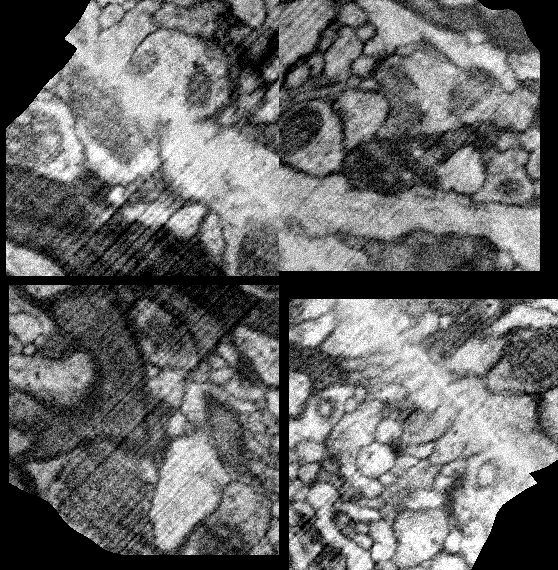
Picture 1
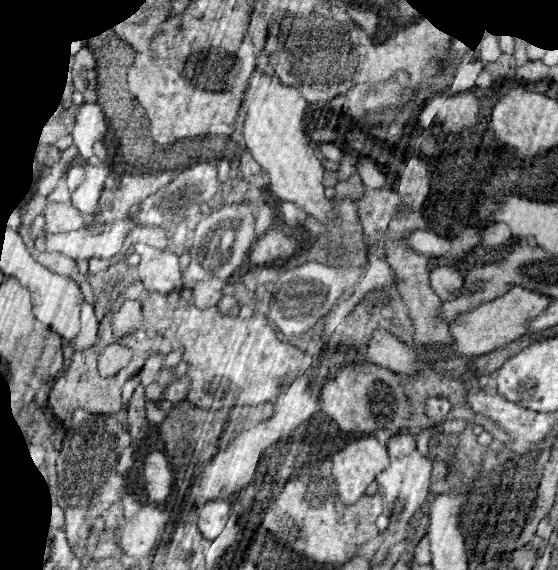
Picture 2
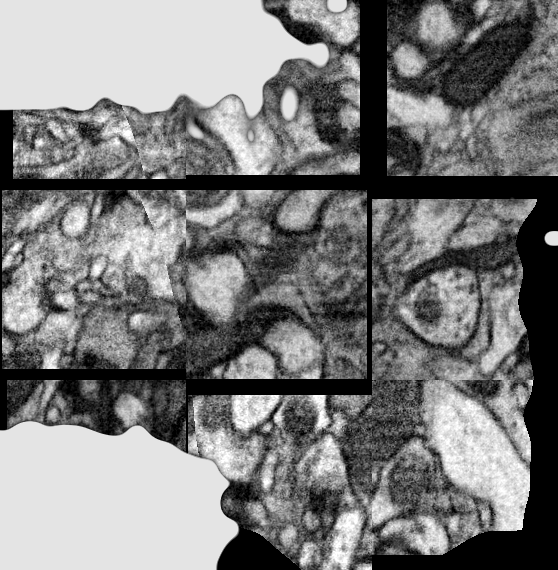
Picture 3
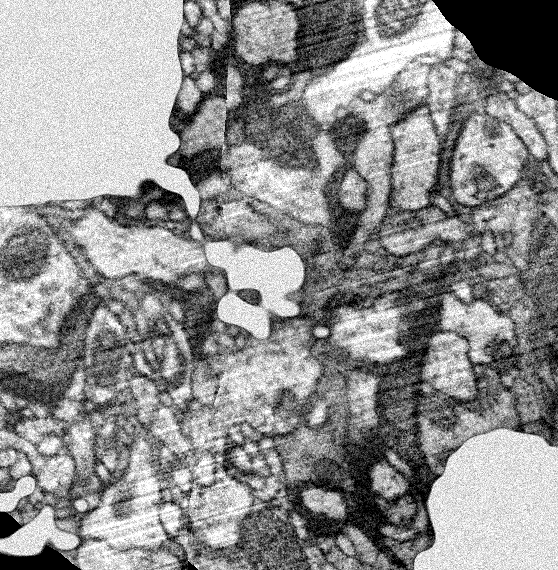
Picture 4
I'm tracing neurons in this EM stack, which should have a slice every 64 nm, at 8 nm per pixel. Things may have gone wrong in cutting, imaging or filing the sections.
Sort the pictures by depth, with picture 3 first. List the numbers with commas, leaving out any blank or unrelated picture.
3, 4, 2, 1

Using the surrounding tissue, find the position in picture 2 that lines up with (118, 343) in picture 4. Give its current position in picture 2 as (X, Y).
(201, 196)

